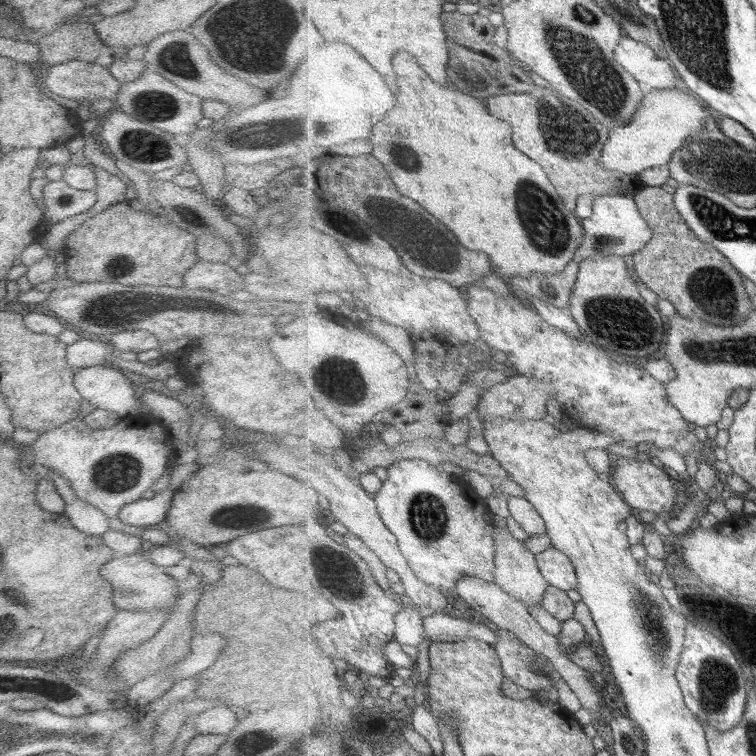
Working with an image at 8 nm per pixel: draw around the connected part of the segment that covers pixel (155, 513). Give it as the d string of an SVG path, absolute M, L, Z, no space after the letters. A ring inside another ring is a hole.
M168 485L163 492L155 493L149 499L137 499L124 504L117 512L117 519L131 526L160 527L170 509L173 493L174 490Z

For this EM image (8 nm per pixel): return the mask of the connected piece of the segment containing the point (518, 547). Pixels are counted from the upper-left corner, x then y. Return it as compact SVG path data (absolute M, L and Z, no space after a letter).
M507 526L495 527L495 583L499 584L505 592L511 596L519 598L523 604L527 604L528 608L537 608L542 606L543 596L547 592L550 584L546 577L542 574L542 569L538 566L536 555L527 548L525 543L517 540L511 535Z

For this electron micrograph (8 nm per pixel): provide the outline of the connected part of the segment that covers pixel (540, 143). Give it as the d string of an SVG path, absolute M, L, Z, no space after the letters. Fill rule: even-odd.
M539 88L531 93L515 93L491 96L487 106L493 116L506 120L515 132L513 140L521 152L527 152L535 162L543 164L545 172L551 176L555 188L563 196L571 212L577 210L577 200L585 194L613 195L632 194L643 190L639 175L625 176L619 171L605 170L599 165L603 148L609 142L609 130L597 122L591 114L581 114L563 102L561 94L555 94L553 88ZM565 118L565 120L563 120Z

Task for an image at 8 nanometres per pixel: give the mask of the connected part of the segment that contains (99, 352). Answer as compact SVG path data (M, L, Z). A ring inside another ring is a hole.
M79 339L66 346L65 361L75 370L116 361L116 351L104 339Z

